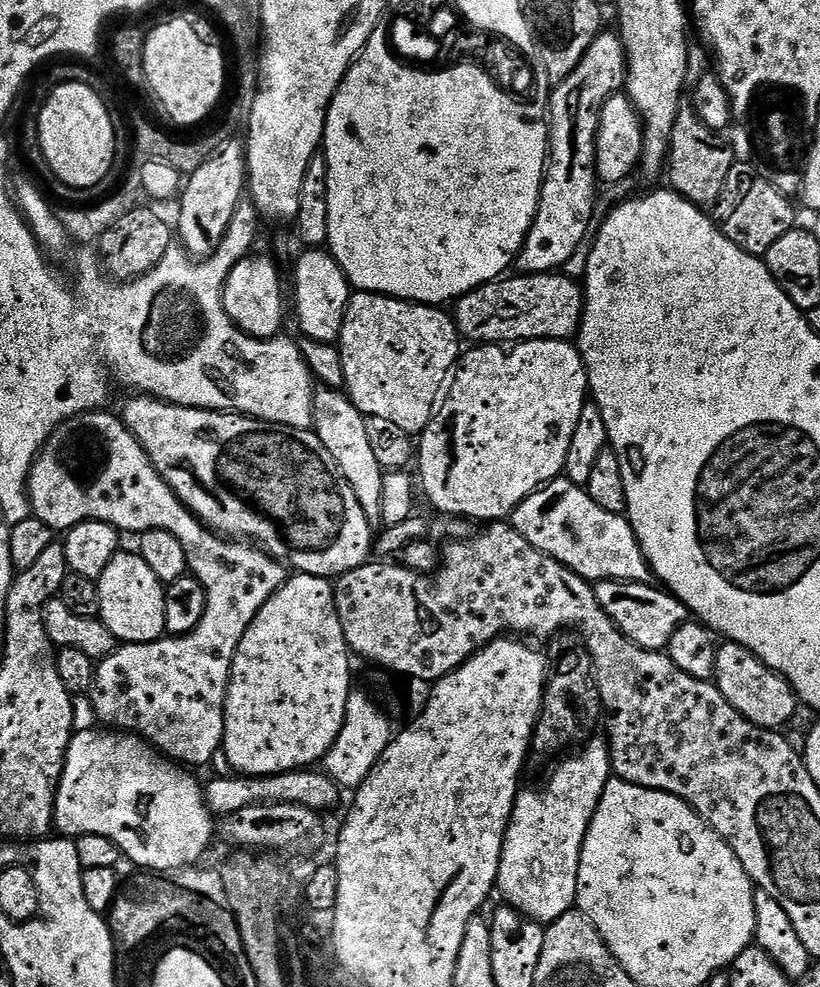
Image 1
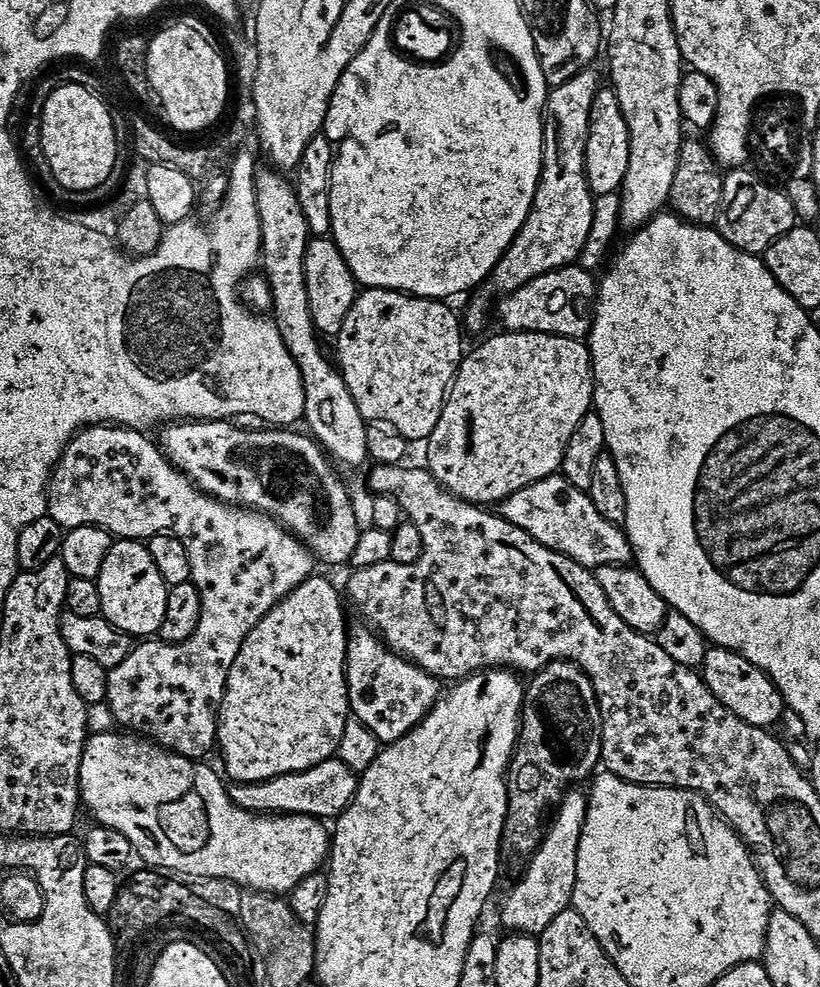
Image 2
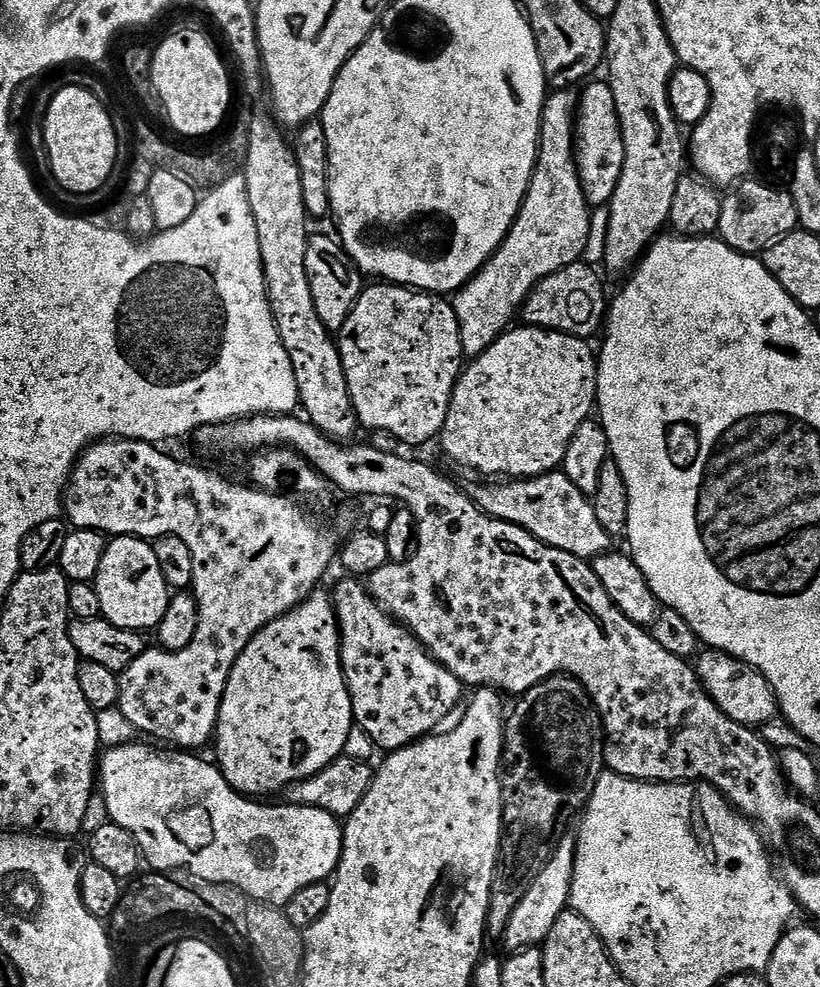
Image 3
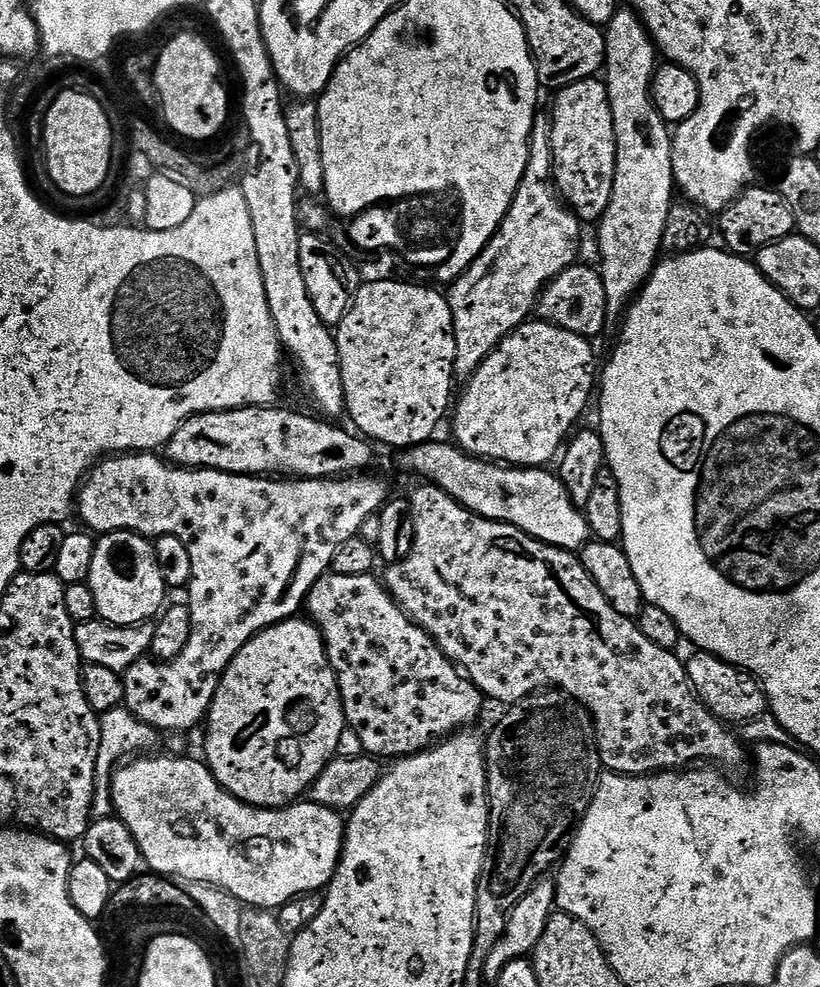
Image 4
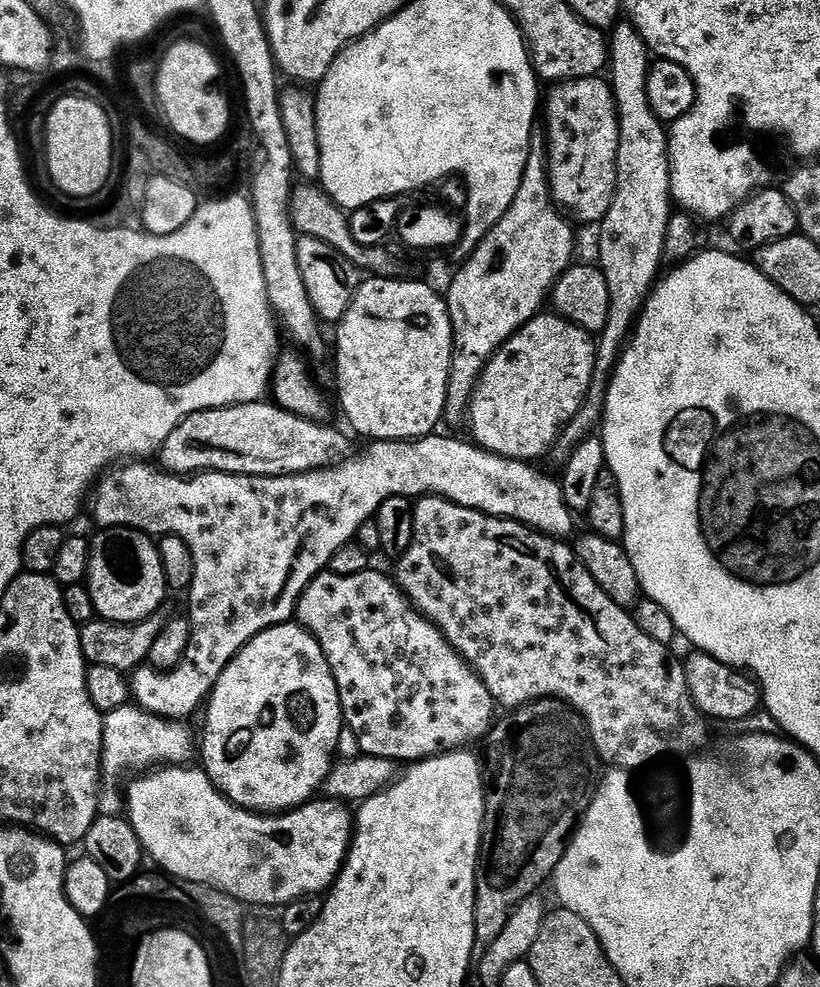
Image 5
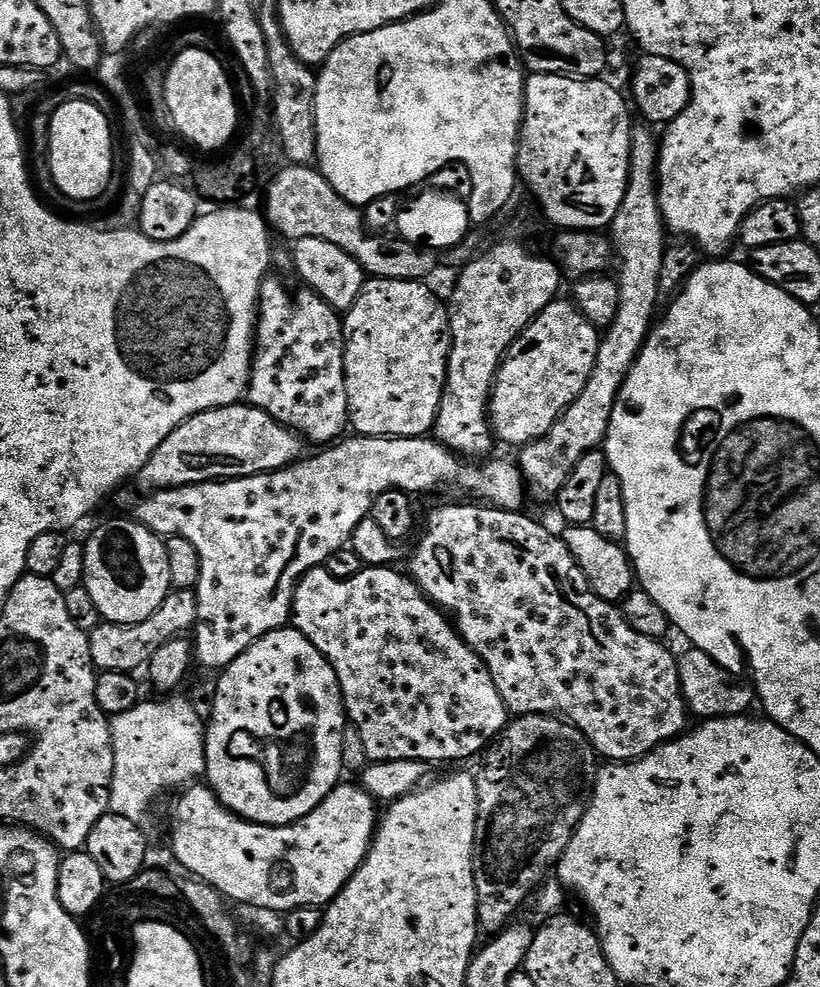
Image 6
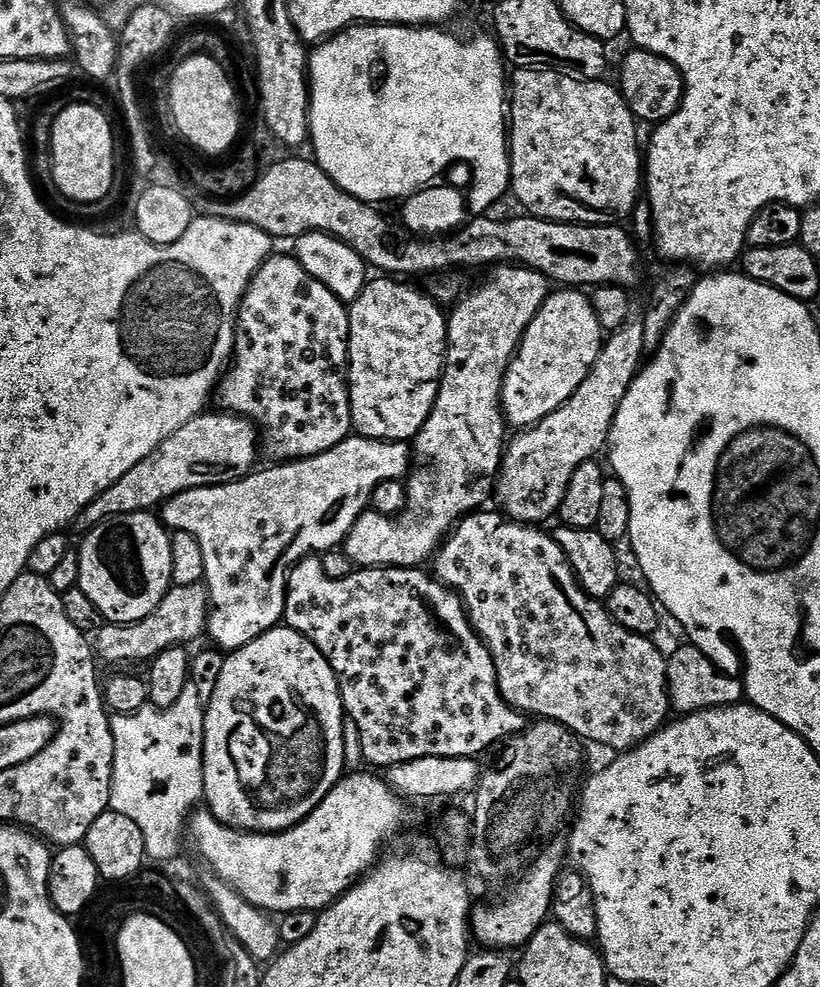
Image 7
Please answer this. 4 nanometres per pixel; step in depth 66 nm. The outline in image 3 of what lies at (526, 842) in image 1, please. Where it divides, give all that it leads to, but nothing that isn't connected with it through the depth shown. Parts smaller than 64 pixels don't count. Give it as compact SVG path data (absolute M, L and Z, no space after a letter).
M564 835L552 852L552 857L542 866L540 873L530 881L530 890L514 906L514 914L506 922L506 930L502 943L508 947L509 953L521 951L525 948L535 948L543 945L544 939L550 934L550 926L569 907L568 895L574 874L574 858L576 857L576 842L571 835Z

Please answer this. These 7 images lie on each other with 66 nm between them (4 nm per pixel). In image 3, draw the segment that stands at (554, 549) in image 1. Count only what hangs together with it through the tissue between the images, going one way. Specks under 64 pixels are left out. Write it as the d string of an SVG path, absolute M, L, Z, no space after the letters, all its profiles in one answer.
M563 471L548 472L545 476L512 478L507 482L480 482L476 489L471 489L470 495L473 504L481 508L488 516L492 516L495 520L505 520L511 524L517 524L534 538L538 538L544 544L554 546L558 550L566 550L589 562L595 556L609 551L610 538L606 534L606 530L602 530L602 525L594 514L591 499L582 495L578 486L574 486L574 482L570 482L570 478L566 478Z

